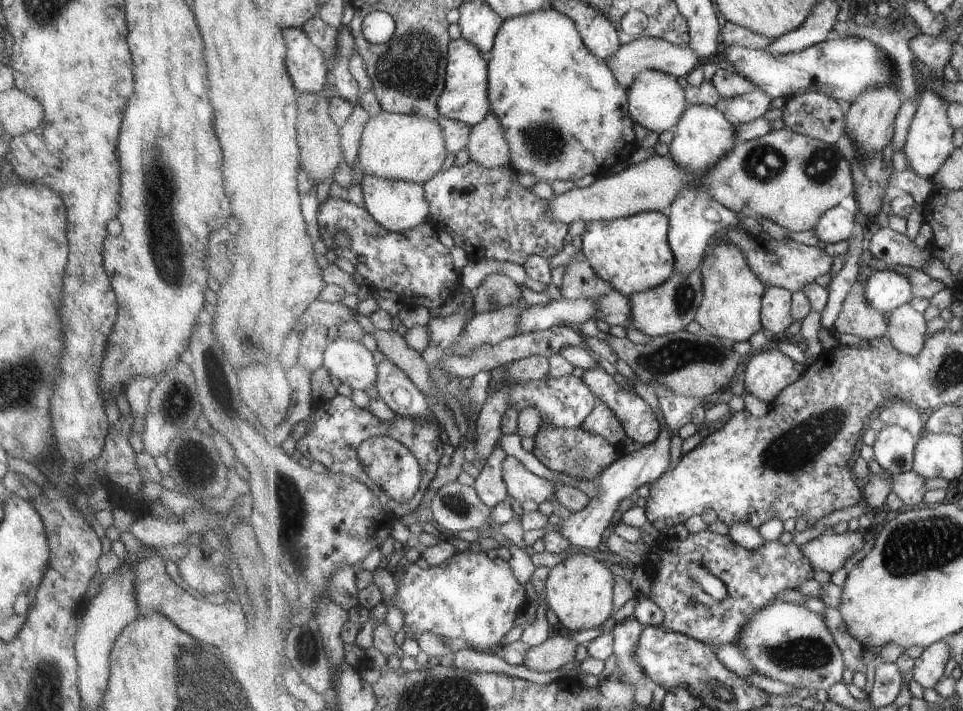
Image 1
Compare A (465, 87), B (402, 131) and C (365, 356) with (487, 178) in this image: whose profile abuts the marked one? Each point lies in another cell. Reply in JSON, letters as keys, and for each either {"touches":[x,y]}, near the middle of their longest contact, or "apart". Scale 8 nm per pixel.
{"A":"apart","B":{"touches":[433,176]},"C":"apart"}

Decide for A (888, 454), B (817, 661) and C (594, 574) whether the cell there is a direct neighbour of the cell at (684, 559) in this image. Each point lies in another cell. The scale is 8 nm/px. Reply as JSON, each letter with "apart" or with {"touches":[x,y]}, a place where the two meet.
{"A":"apart","B":{"touches":[751,618]},"C":"apart"}

